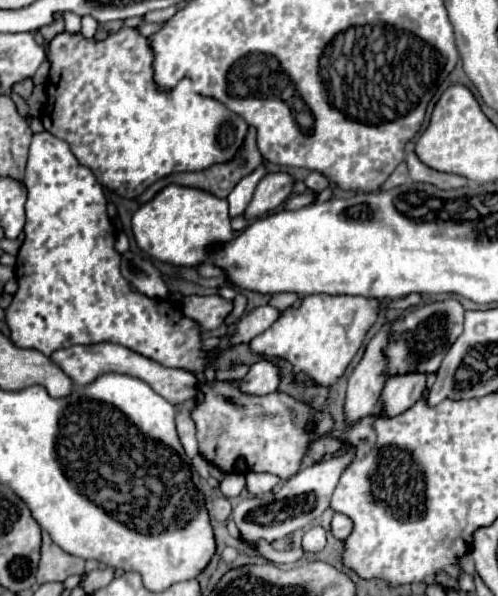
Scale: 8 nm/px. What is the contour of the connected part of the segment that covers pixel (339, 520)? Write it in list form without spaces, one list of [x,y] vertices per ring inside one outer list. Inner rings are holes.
[[[337,513],[333,517],[333,521],[331,521],[331,531],[333,531],[333,535],[337,539],[347,539],[351,535],[351,531],[353,531],[353,521],[347,515]]]

